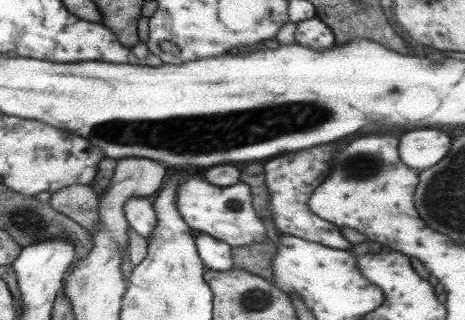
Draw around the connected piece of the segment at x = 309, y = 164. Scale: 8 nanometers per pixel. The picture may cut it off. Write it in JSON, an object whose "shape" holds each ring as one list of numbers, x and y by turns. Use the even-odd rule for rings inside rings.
{"shape":[[337,139,337,141,331,141,329,144,317,145,316,147,300,151,287,152,281,156,275,157,275,159,271,159,271,161,267,161,267,163,265,163,265,167,262,167,265,171,264,183,267,187,267,191,269,191,268,209,272,214,272,221,275,227,279,229,281,234,298,237,299,239,305,241,312,241,313,243,321,244,322,246,331,249,350,249,352,244,343,238,337,225,325,222,323,219,316,217,313,213,310,213,307,208,307,200,309,200,311,192,313,192,313,190,317,188,329,174,329,159,331,159,331,155,336,153,335,149,337,149,337,147,341,147,342,144,343,141,341,141,341,139]]}

